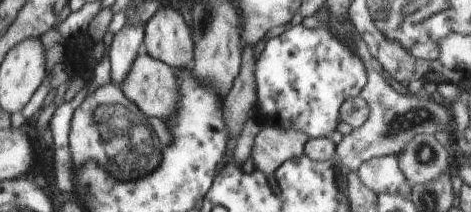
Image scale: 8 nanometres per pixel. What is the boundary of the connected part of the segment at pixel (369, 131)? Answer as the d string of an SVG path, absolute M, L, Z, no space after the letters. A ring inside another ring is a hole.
M349 17L343 19L343 25L345 30L349 31L354 38L356 54L363 55L363 63L370 71L370 82L366 83L365 89L359 96L368 103L368 118L363 125L354 128L350 134L338 136L336 144L336 157L333 161L346 176L370 159L393 153L397 155L414 135L429 134L434 136L437 131L451 129L453 127L453 116L449 105L440 102L435 97L424 100L417 98L415 94L397 93L380 74L379 61L369 53L367 44L361 39L361 35L355 31Z

